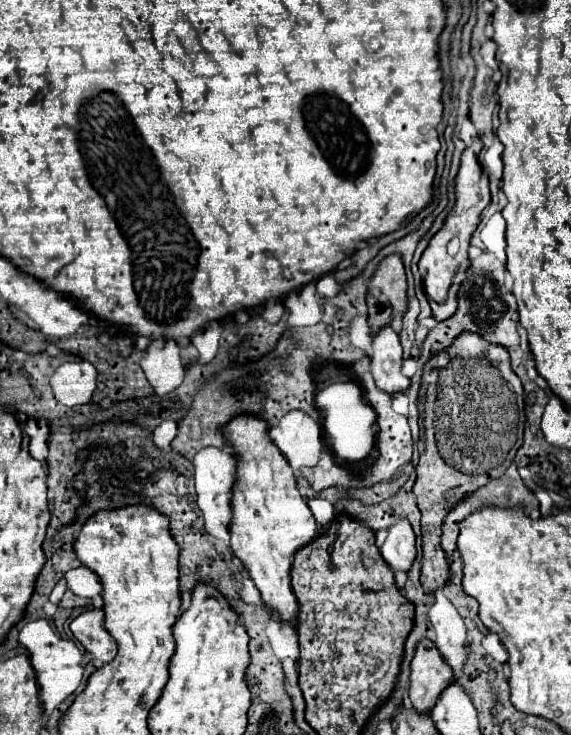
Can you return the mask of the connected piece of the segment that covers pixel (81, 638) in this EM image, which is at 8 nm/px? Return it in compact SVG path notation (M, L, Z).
M88 610L72 620L70 630L74 638L100 662L112 662L116 656L116 640L104 628L104 612Z

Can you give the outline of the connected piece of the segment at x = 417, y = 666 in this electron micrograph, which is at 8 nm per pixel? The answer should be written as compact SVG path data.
M420 640L410 664L410 700L414 710L430 712L438 692L450 684L454 672L432 640Z

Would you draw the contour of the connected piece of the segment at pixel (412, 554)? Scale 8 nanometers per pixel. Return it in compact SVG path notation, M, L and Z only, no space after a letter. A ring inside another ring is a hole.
M398 518L388 528L388 538L382 544L382 558L388 562L392 570L408 570L416 558L416 534L408 522L408 518Z

